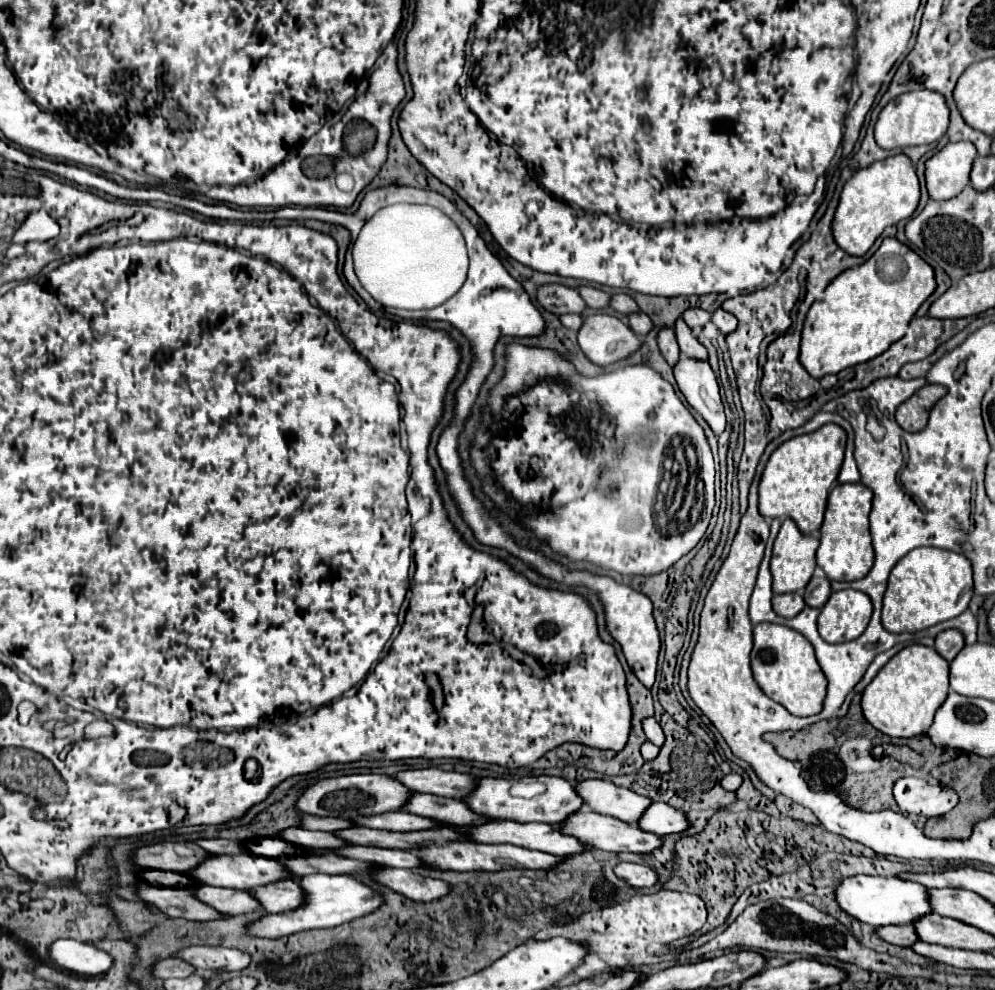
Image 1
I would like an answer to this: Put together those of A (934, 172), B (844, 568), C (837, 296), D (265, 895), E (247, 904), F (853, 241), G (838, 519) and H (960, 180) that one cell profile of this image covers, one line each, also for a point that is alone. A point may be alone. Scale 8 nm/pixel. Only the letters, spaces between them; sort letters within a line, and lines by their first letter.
A H
B G
C
D
E
F

